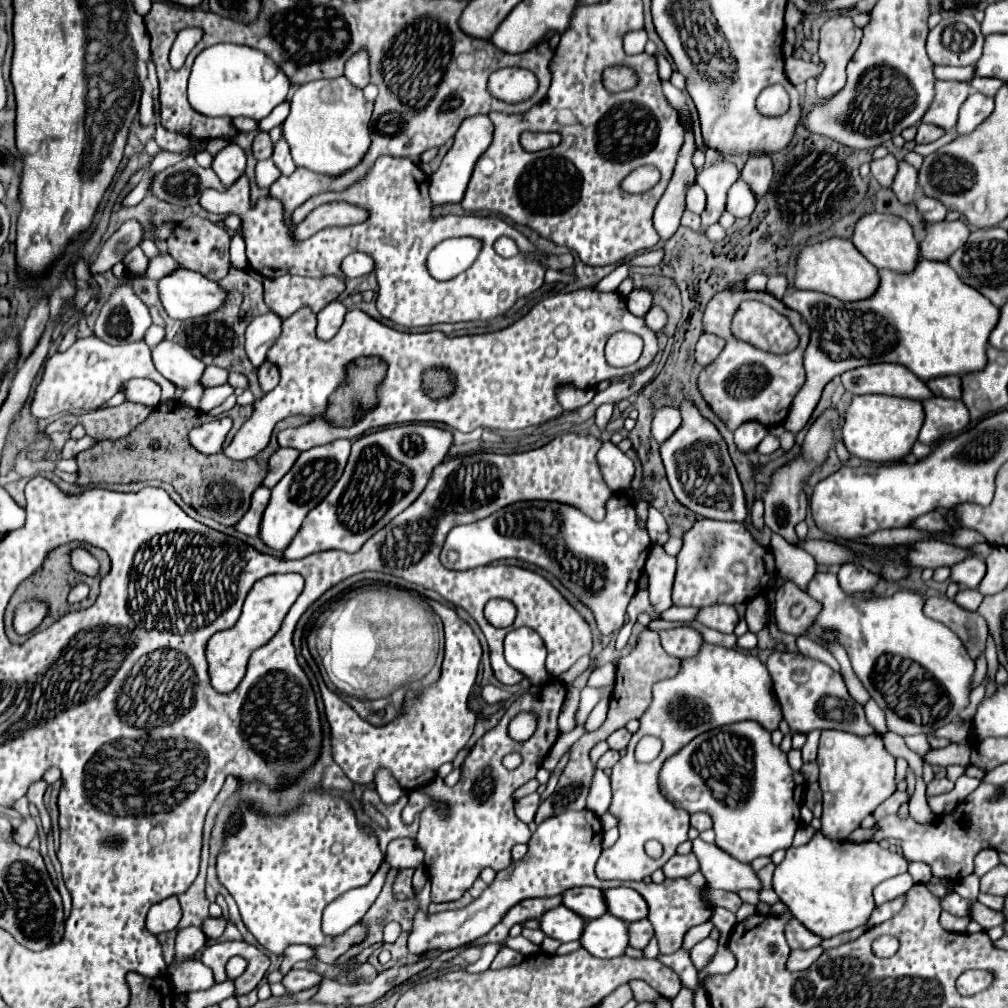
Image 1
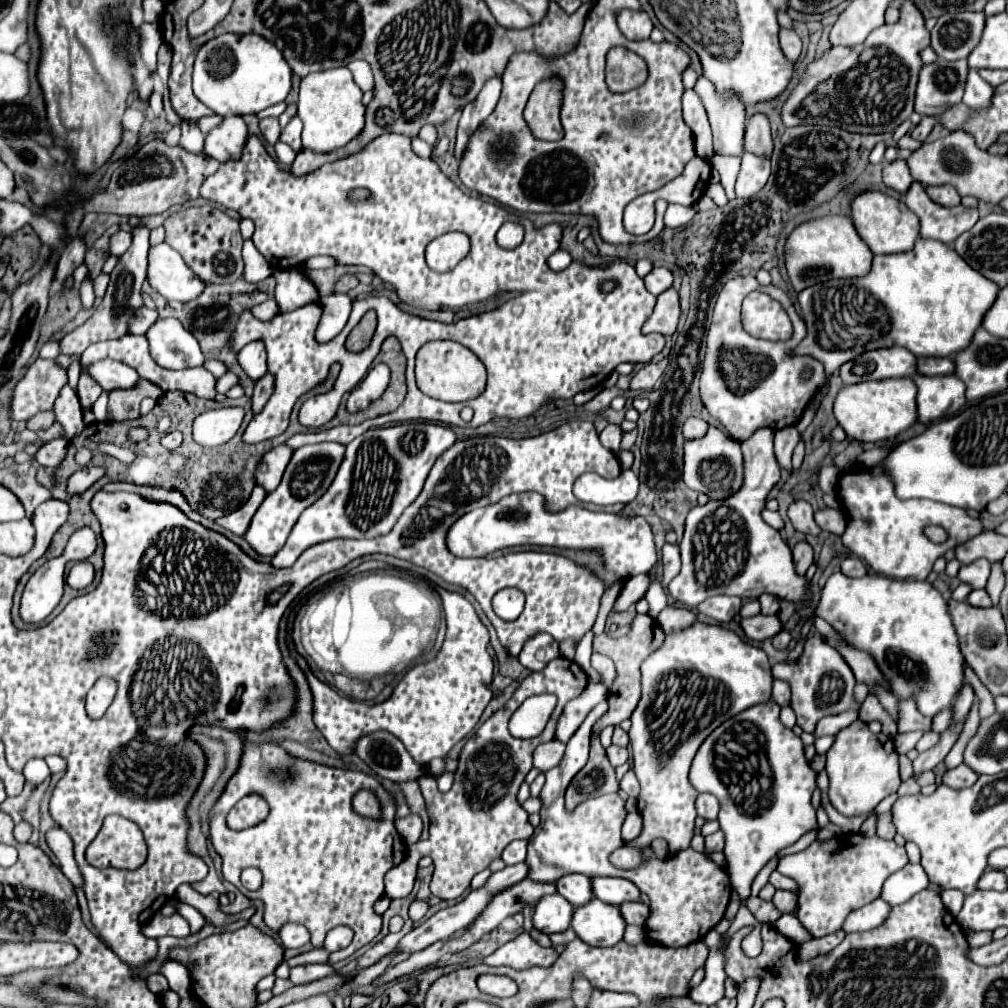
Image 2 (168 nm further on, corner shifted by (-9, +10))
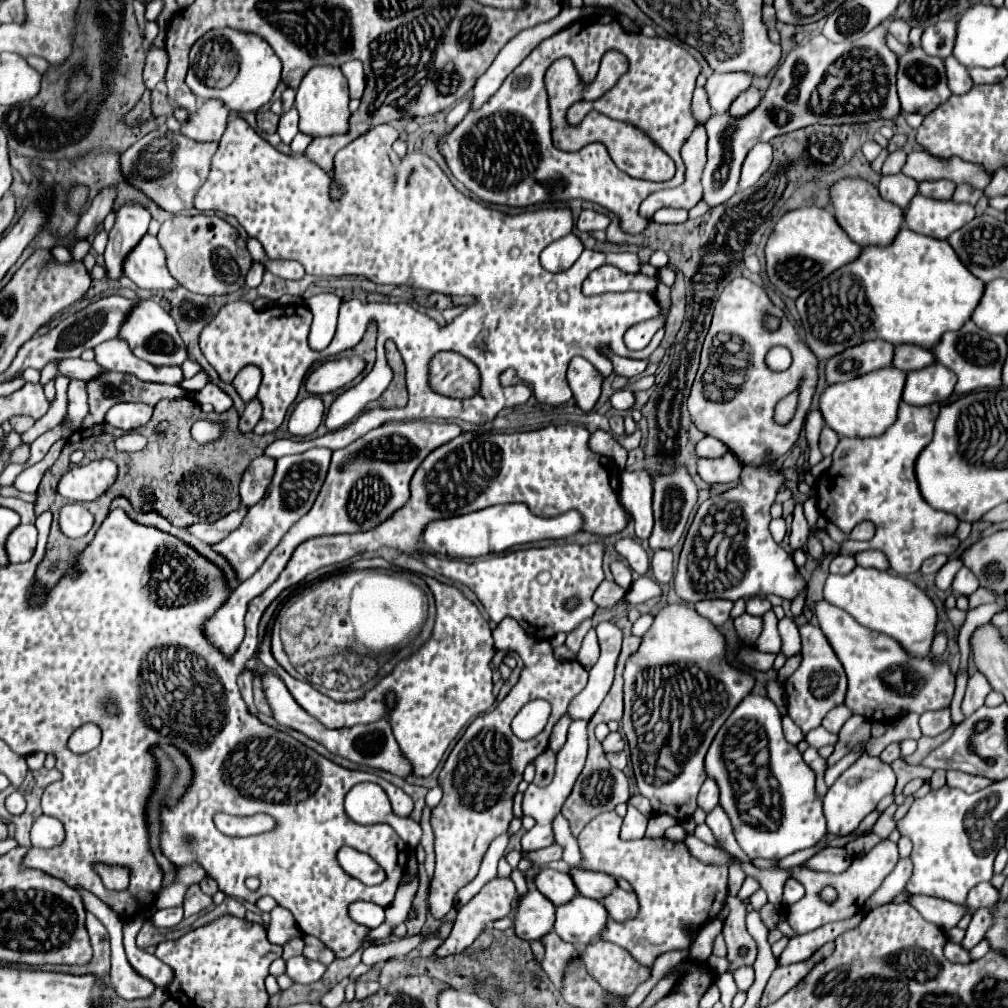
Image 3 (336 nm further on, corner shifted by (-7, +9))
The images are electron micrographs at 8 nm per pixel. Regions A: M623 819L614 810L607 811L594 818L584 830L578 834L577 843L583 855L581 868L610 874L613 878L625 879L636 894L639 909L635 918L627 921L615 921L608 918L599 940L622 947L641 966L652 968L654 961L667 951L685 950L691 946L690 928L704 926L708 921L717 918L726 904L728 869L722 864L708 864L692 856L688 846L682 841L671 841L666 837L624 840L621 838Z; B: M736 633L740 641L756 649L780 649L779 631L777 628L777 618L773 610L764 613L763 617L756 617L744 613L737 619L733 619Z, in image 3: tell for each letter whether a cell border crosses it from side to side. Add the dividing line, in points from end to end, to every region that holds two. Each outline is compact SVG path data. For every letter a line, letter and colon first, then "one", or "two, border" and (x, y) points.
A: one
B: two, border (761, 617), (762, 626), (754, 644)

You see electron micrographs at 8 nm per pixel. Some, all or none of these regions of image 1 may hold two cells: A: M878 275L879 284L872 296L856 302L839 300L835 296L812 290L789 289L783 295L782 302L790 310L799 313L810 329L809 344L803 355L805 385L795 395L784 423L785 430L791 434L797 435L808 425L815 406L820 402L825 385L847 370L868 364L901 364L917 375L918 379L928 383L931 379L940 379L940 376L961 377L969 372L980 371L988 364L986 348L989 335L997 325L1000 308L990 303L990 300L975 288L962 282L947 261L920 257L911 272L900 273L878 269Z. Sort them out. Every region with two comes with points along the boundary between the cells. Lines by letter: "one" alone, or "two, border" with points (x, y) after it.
A: one

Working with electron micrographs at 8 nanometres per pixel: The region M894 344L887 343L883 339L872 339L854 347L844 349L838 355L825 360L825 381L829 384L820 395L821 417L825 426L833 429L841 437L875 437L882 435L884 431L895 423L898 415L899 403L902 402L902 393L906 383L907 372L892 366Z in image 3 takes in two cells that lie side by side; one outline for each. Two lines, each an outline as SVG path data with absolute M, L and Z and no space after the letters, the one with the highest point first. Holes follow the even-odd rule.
M872 339L844 349L825 360L825 381L829 385L850 381L882 367L891 367L894 344Z
M882 367L850 381L829 385L820 395L821 417L825 426L841 437L875 437L895 423L907 372L896 367Z

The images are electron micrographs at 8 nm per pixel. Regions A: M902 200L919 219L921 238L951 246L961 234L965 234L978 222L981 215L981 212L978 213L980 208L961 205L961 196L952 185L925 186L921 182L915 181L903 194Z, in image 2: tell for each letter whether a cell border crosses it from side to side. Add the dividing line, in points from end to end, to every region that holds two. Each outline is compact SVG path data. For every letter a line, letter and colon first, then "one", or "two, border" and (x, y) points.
A: two, border (925, 186), (925, 193), (936, 203), (946, 207), (960, 205)

